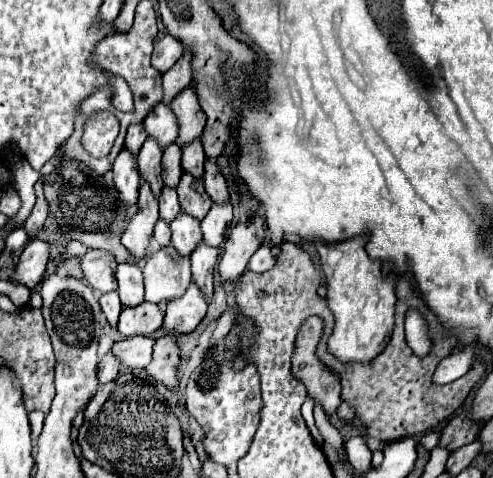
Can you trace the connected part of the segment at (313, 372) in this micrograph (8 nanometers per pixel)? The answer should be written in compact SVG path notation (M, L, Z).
M311 316L305 320L293 356L293 374L307 386L309 396L315 402L321 402L327 414L333 414L341 404L341 380L337 372L327 368L317 358L317 344L323 336L323 320Z

